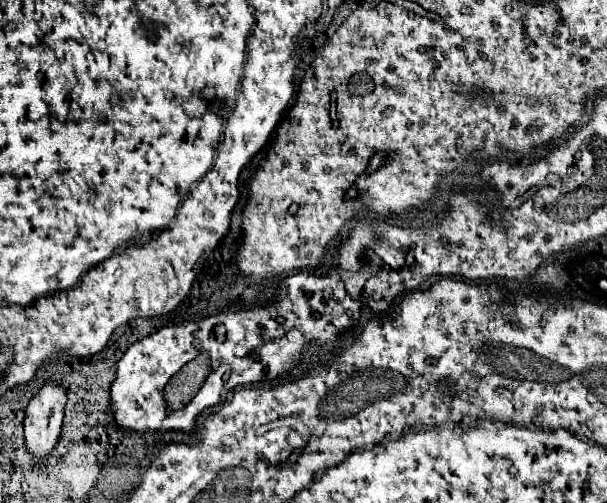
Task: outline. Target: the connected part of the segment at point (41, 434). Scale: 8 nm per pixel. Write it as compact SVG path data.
M47 380L41 390L29 400L23 426L27 448L33 456L43 458L55 448L61 436L65 402L67 392L57 380Z

